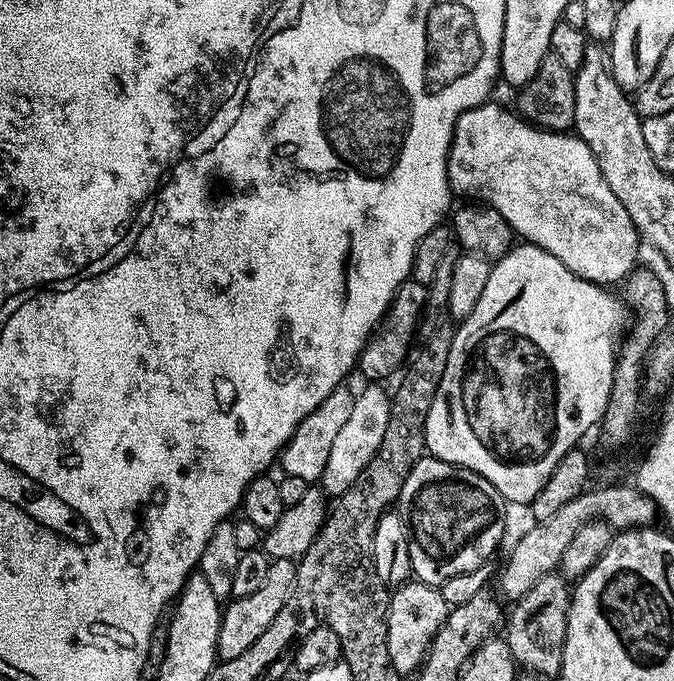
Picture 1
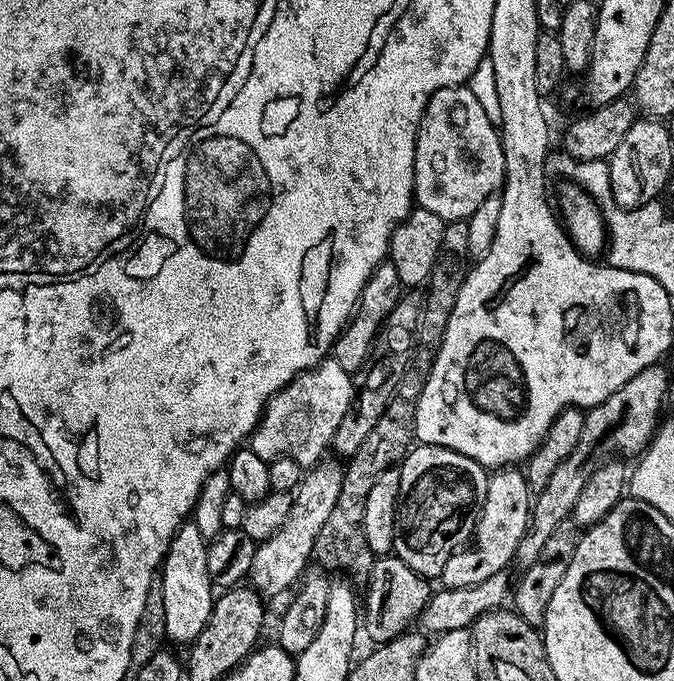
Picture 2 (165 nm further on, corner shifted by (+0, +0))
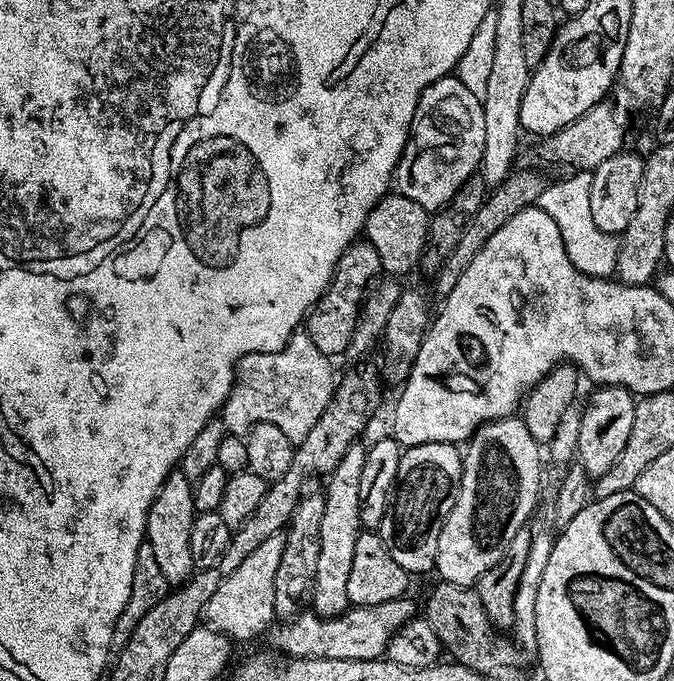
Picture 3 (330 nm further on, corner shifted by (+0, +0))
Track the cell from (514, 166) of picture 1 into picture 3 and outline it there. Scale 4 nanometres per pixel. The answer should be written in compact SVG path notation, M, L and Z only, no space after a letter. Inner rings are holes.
M456 74L428 84L414 110L412 129L396 167L395 191L429 210L448 204L464 183L477 175L482 162L482 146L486 142L483 109L481 100L462 84Z

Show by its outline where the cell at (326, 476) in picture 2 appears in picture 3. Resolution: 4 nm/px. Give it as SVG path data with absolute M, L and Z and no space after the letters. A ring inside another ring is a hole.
M279 532L266 538L258 550L253 550L242 561L242 566L238 566L238 570L234 570L234 574L230 574L230 578L226 578L218 590L214 590L210 602L206 602L203 619L207 627L224 633L236 642L252 640L264 631L265 635L273 627L277 619L274 610L274 577L278 574L278 562L282 559L283 550L284 532Z

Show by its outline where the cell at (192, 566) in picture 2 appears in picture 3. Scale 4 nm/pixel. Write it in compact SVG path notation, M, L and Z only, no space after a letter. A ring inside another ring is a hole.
M174 470L162 482L146 518L146 542L154 550L155 561L170 586L183 584L196 568L194 554L190 554L190 530L198 515L192 486L193 481L188 480L184 472Z

